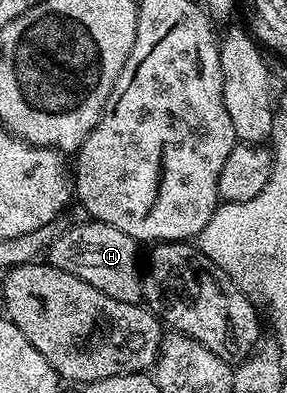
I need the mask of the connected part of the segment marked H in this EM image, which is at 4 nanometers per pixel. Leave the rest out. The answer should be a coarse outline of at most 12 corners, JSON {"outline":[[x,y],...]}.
{"outline":[[86,219],[49,264],[120,303],[143,300],[139,242]]}

